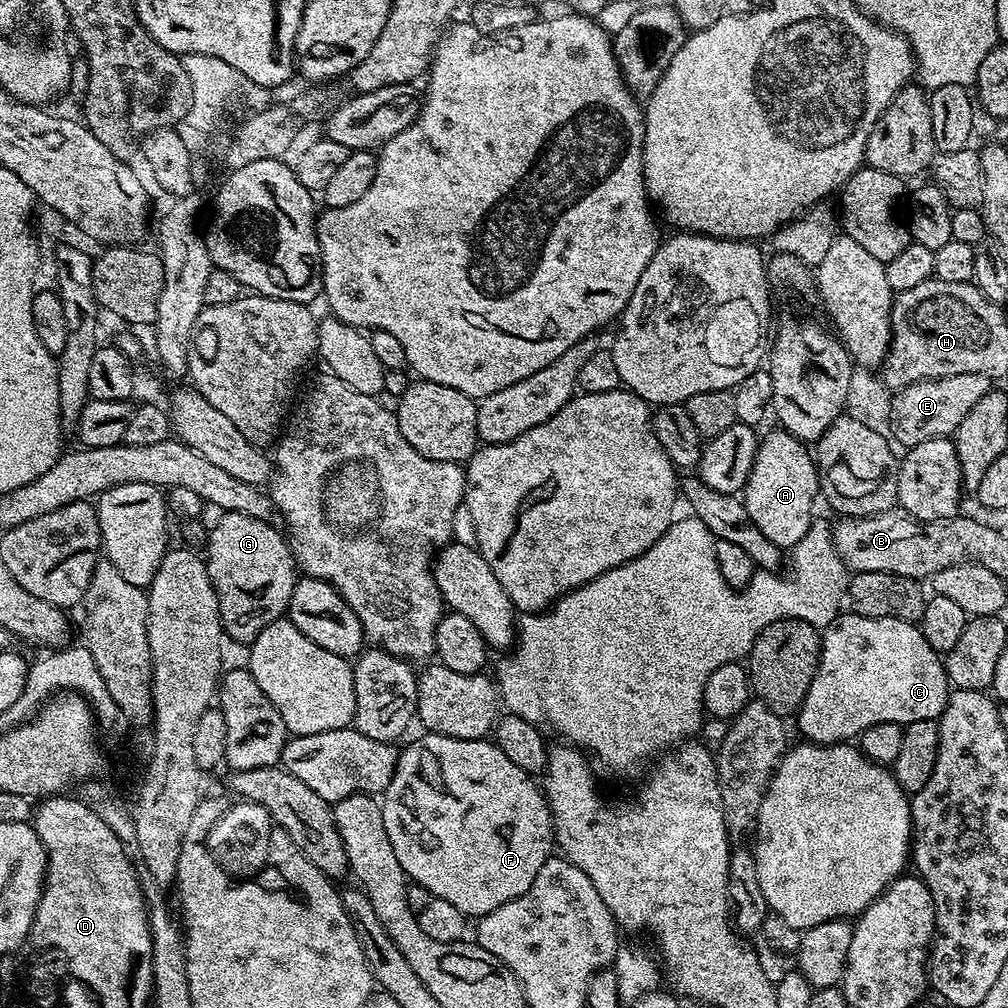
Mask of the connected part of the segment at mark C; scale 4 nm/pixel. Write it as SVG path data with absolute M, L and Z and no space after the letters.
M848 610L823 629L818 670L798 713L800 732L804 735L801 737L813 744L838 744L859 737L866 726L878 722L903 726L923 720L939 721L949 695L950 685L941 653L932 649L916 624L898 618L866 618Z

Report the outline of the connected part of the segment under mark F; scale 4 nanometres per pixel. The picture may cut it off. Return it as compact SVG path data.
M436 732L423 734L408 749L400 752L400 760L396 763L396 773L390 782L390 786L385 788L382 793L382 818L386 826L386 834L390 834L390 846L394 846L394 854L398 854L398 862L407 879L413 884L426 886L430 890L433 898L450 902L453 906L458 906L462 914L469 918L479 918L490 914L490 910L498 910L506 902L526 894L538 878L538 870L550 859L554 852L554 833L552 830L552 811L548 808L548 799L544 797L541 785L536 784L529 773L518 770L506 754L497 748L491 739L482 740L463 740L462 738L450 738L449 736L440 736Z

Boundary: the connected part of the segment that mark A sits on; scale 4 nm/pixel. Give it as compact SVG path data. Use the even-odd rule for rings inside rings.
M783 430L775 431L768 432L765 436L763 433L759 437L754 464L742 489L742 499L746 514L750 514L754 526L758 526L758 530L762 530L762 534L766 534L766 538L770 538L770 542L774 542L781 550L791 550L798 542L802 542L806 530L810 530L812 525L816 500L818 504L820 474L816 471L816 461L805 441L794 438Z

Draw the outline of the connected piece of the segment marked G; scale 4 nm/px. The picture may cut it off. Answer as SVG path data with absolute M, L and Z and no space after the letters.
M226 512L217 524L211 525L206 563L210 582L218 594L220 624L229 641L255 640L263 628L281 619L288 611L298 569L285 533L272 526L267 520L237 512Z

